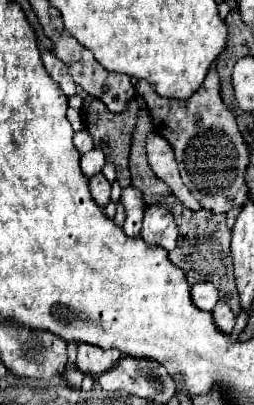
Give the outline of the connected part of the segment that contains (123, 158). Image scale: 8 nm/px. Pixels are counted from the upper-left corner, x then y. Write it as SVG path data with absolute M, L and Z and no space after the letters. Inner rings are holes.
M85 91L79 93L83 99L85 99L85 115L87 115L87 131L91 133L93 137L93 143L97 149L101 149L105 153L105 159L107 163L113 163L115 171L117 171L117 181L121 187L127 187L131 185L131 177L129 177L129 149L131 149L131 139L133 139L133 129L135 129L135 123L137 123L137 117L139 117L139 103L135 99L131 99L131 103L127 105L127 113L119 113L119 115L113 115L109 111L103 109L103 103L97 101L95 97L89 97Z

